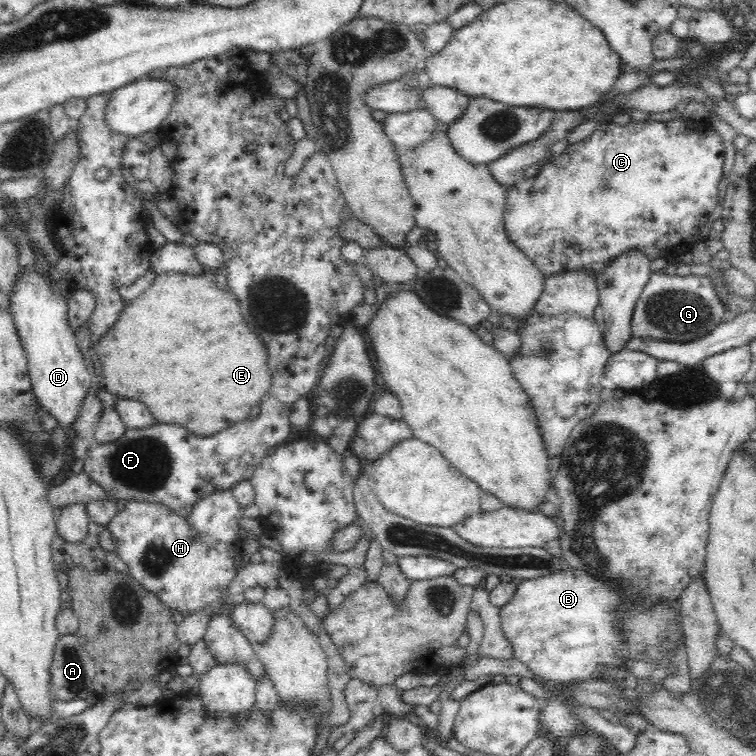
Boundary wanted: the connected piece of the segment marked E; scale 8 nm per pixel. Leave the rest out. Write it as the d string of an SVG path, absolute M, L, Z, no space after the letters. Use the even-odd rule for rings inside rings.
M180 272L158 273L152 284L140 296L137 296L125 306L116 324L103 337L100 337L99 342L93 345L92 348L99 355L98 361L101 363L103 370L100 379L108 392L117 397L140 400L148 406L148 410L159 423L180 424L192 434L201 437L209 437L224 431L237 422L246 422L250 418L250 410L260 404L260 400L268 392L268 388L272 386L272 371L268 367L268 351L262 339L252 331L244 320L240 305L233 293L229 289L219 288L214 281L214 277L211 278L207 274L193 276L192 274L182 274Z

